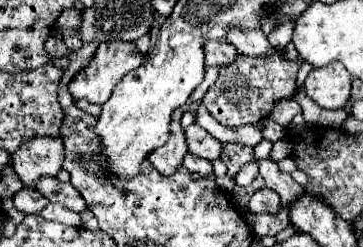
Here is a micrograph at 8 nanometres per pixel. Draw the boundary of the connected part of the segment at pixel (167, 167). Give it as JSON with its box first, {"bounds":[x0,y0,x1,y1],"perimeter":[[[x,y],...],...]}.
{"bounds":[149,122,187,176],"perimeter":[[[171,122],[169,140],[163,146],[159,146],[159,150],[153,150],[149,154],[149,162],[161,174],[171,176],[183,164],[183,156],[185,154],[187,154],[187,142],[185,142],[183,128],[179,126],[179,122]]]}

